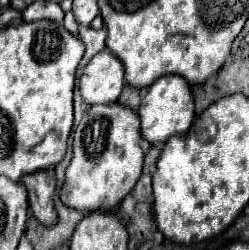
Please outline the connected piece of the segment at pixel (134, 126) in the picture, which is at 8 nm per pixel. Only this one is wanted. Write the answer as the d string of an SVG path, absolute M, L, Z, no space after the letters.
M120 103L92 105L74 131L72 159L60 189L60 201L82 213L114 211L134 189L144 165L140 119L130 107Z

